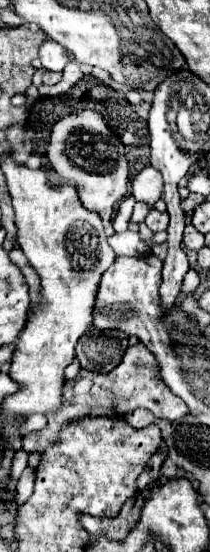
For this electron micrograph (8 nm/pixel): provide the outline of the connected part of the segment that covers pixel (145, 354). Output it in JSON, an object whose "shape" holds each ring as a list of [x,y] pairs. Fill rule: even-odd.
{"shape":[[[139,342],[135,346],[129,346],[121,364],[113,368],[107,374],[101,372],[91,372],[81,368],[81,376],[67,380],[65,384],[65,402],[63,406],[53,413],[47,414],[47,424],[35,433],[30,433],[23,438],[22,448],[27,452],[43,452],[49,446],[57,444],[61,430],[65,424],[79,420],[79,418],[125,418],[127,412],[135,408],[147,408],[151,410],[157,418],[167,418],[167,420],[181,420],[189,410],[181,398],[177,398],[169,386],[161,380],[161,368],[157,364],[157,358]]]}

